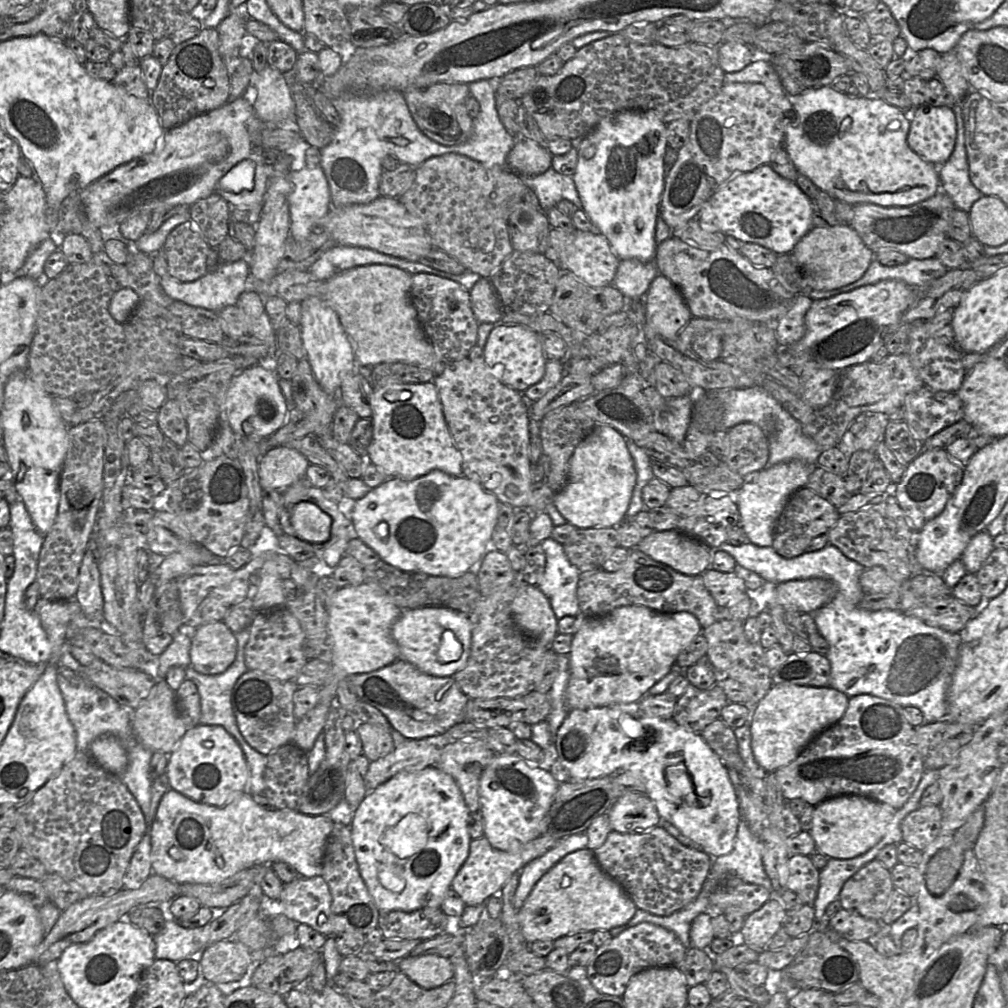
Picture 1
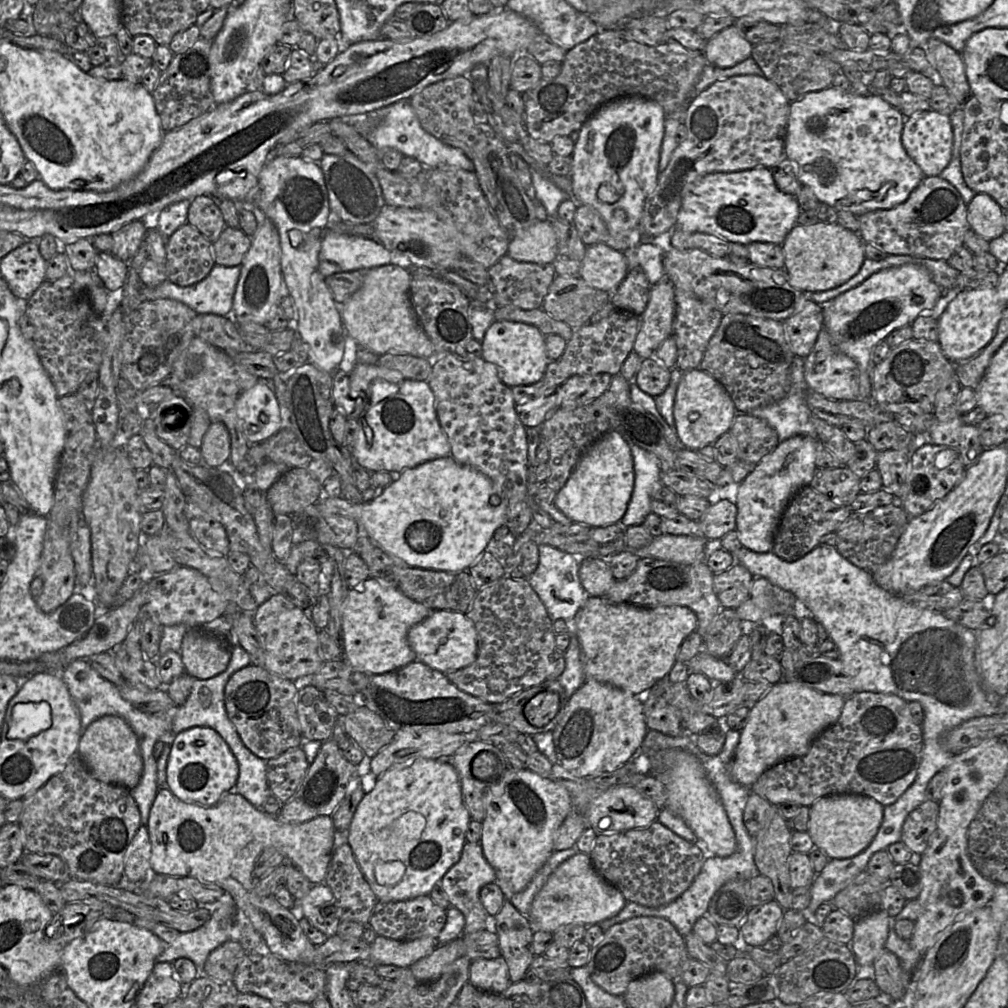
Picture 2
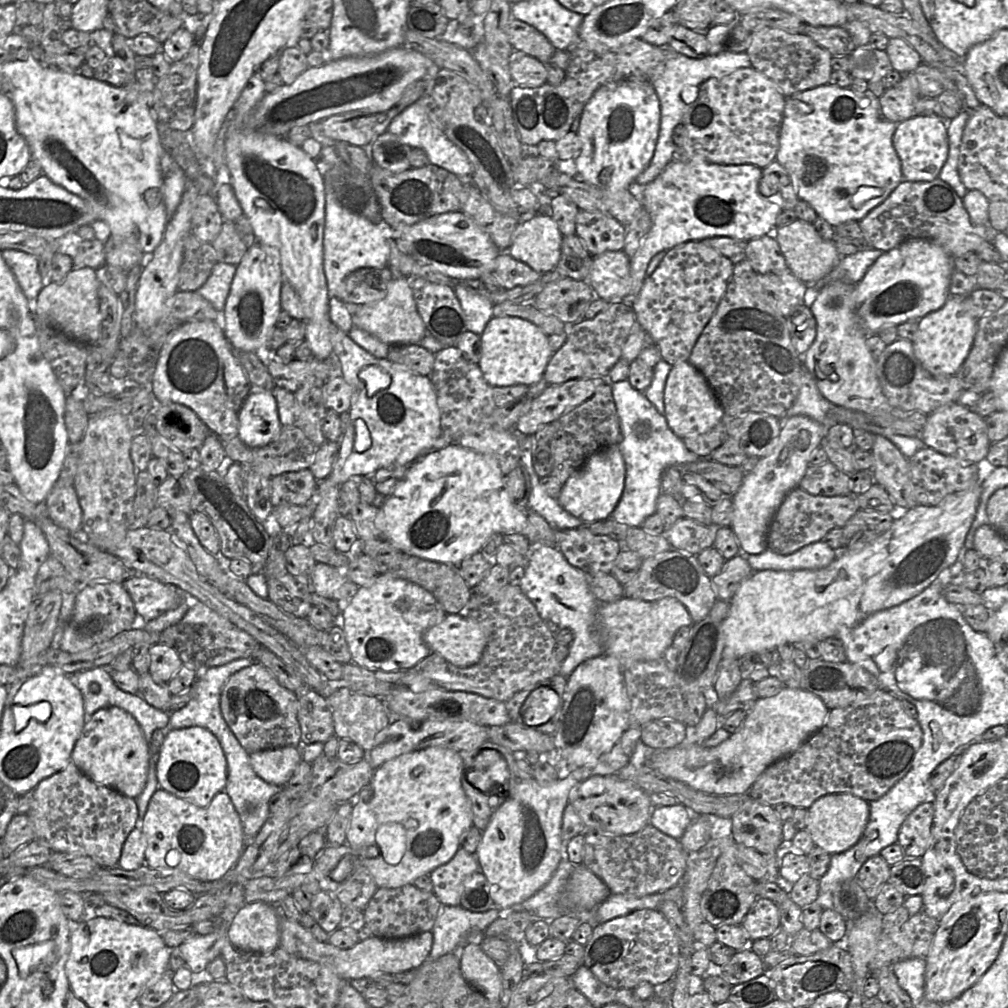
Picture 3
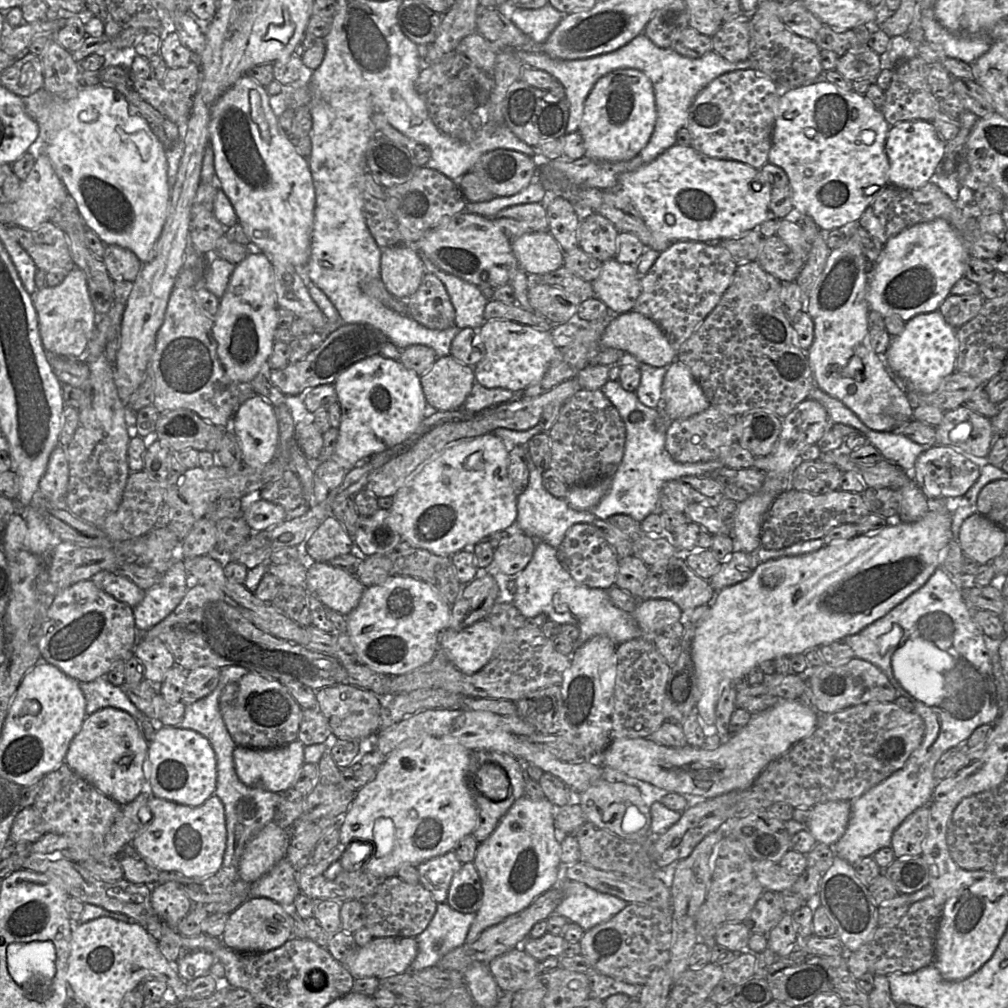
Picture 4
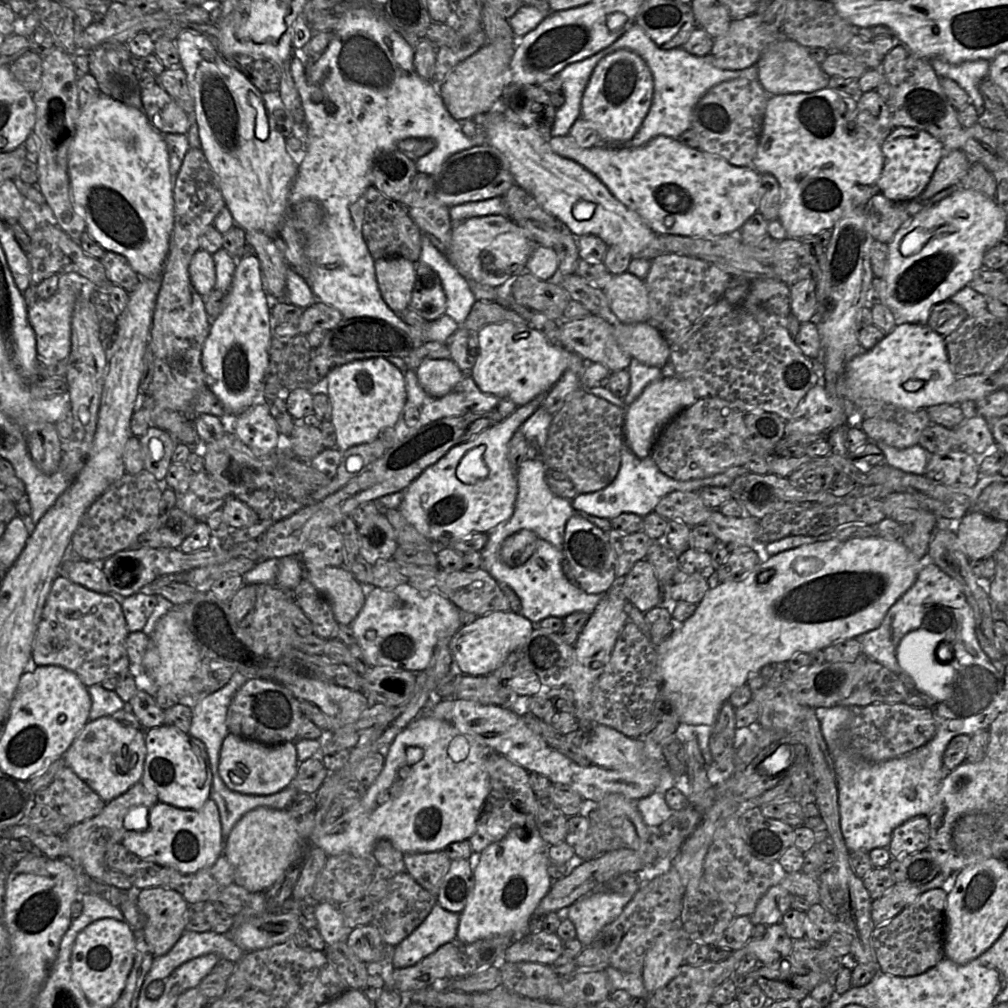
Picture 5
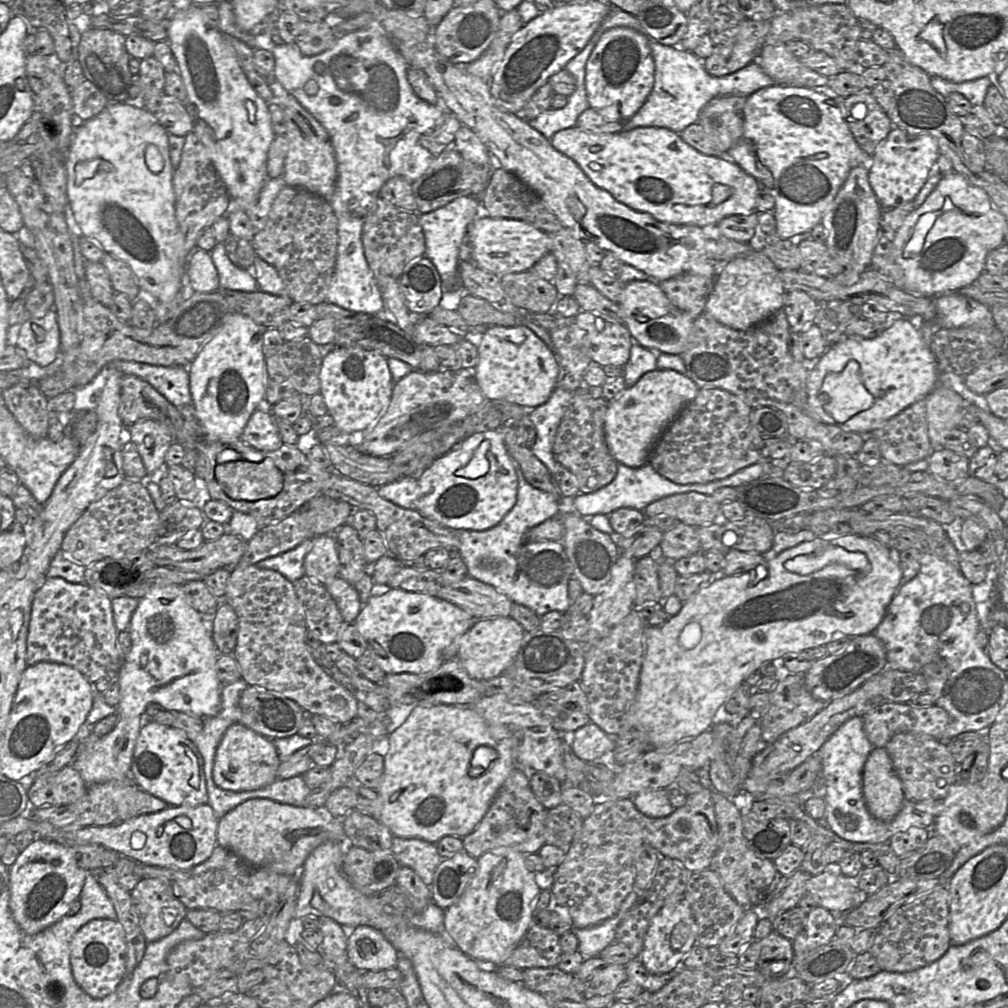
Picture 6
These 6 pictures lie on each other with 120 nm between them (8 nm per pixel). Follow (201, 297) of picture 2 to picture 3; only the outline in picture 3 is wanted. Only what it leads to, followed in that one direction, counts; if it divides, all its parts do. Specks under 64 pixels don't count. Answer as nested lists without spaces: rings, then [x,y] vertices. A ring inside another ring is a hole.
[[[216,262],[206,282],[196,290],[219,312],[223,311],[237,265]]]

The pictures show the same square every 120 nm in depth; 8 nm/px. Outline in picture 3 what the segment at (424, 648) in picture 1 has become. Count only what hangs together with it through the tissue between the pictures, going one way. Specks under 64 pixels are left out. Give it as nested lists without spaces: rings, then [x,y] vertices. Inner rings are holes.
[[[446,614],[442,622],[425,632],[423,640],[432,653],[439,654],[445,660],[458,667],[471,667],[478,663],[486,647],[486,637],[480,625],[474,619],[470,619],[463,614]]]

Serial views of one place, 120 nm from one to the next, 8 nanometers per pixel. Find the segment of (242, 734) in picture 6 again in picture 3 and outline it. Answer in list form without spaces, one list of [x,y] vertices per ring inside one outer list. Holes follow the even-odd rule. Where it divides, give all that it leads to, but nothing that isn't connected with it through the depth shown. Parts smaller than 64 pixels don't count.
[[[287,746],[249,754],[255,773],[269,784],[283,787],[302,760],[301,746]]]

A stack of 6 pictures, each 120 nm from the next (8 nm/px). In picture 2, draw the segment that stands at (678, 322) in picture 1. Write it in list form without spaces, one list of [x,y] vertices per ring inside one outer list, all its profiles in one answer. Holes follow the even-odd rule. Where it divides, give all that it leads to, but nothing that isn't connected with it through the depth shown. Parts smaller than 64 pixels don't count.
[[[664,278],[650,287],[646,310],[640,316],[640,328],[633,351],[642,359],[653,357],[660,344],[672,334],[675,316],[675,288]]]

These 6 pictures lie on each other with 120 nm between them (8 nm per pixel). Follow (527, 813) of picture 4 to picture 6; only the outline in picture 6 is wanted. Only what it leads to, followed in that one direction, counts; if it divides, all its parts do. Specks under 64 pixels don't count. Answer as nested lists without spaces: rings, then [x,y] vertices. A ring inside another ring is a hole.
[[[497,847],[486,851],[477,859],[477,869],[460,898],[444,909],[444,931],[455,946],[471,959],[487,961],[500,966],[518,946],[532,923],[532,913],[540,888],[534,880],[534,873],[524,863],[524,854],[510,847]]]

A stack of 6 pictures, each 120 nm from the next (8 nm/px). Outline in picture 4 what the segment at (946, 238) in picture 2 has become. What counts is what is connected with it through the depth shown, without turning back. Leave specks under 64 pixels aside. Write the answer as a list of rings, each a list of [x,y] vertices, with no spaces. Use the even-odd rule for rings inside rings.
[[[932,182],[917,189],[902,189],[888,185],[866,208],[857,224],[884,245],[892,236],[906,228],[938,218],[947,220],[962,235],[967,244],[969,256],[987,260],[1001,251],[1002,238],[979,229],[974,201],[970,206],[960,207]]]

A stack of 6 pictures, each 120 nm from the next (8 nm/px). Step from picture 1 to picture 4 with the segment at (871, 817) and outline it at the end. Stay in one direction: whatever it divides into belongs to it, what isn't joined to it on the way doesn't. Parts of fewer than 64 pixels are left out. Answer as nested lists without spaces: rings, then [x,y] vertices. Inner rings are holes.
[[[850,801],[819,803],[811,808],[807,829],[817,843],[833,847],[845,833],[850,814]]]

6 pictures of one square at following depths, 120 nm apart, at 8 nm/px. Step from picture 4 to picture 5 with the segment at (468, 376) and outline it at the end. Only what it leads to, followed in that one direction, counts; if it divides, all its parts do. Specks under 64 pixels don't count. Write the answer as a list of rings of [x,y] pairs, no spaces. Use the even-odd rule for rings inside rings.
[[[450,358],[425,360],[415,372],[422,388],[437,398],[451,392],[465,374]]]

